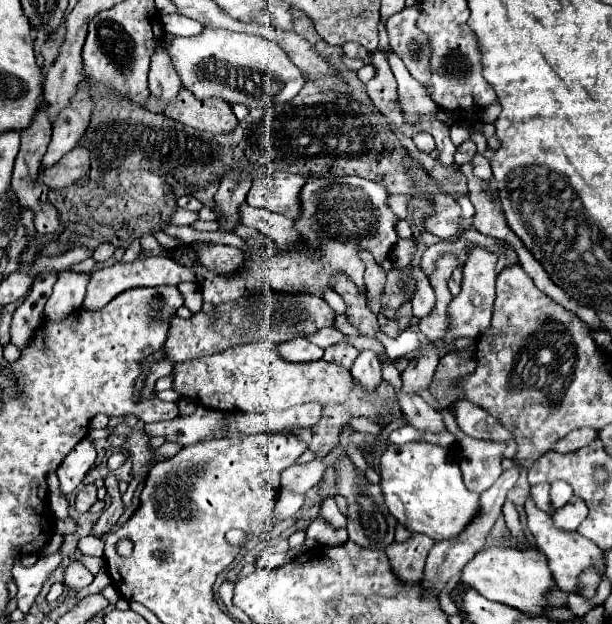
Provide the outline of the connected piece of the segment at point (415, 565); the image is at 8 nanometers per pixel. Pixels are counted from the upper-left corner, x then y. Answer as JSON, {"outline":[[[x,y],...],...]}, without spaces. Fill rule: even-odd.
{"outline":[[[413,534],[407,542],[393,542],[387,546],[387,556],[393,566],[393,572],[401,580],[420,580],[423,576],[423,570],[426,558],[431,546],[435,542],[427,538],[425,534]]]}

